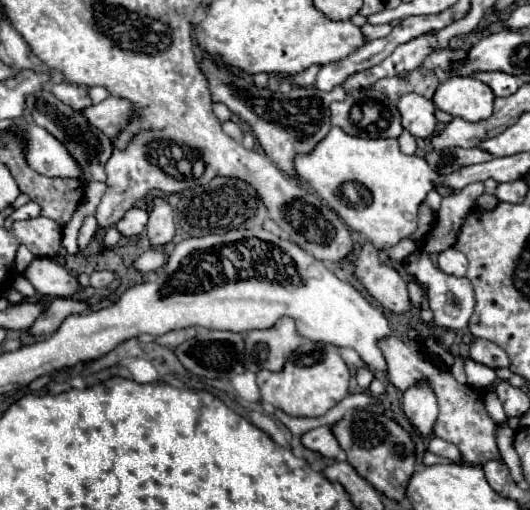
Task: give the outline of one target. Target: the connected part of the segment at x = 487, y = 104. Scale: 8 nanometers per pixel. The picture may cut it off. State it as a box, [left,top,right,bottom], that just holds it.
[433,76,495,122]

